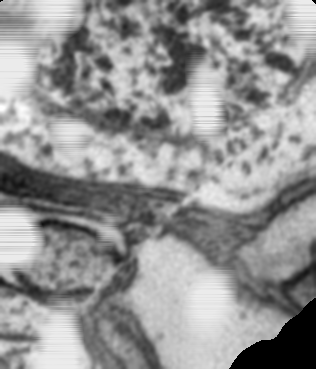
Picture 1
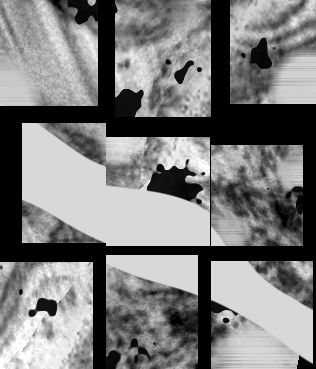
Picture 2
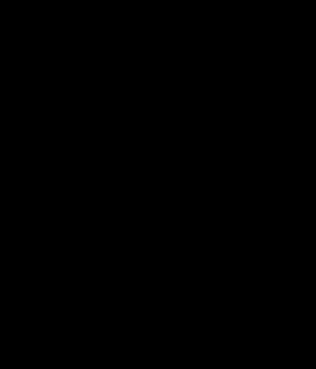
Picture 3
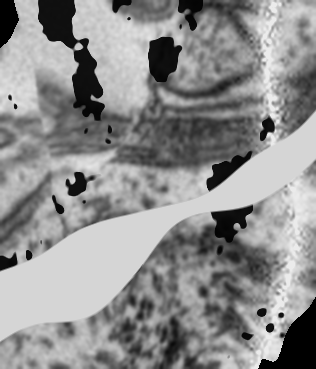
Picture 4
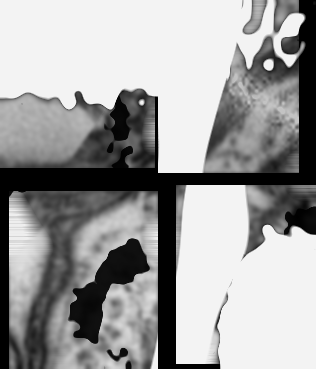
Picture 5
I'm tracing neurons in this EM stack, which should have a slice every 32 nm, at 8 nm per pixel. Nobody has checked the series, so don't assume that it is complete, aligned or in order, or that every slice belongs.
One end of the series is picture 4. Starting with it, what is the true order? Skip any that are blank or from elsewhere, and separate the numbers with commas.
4, 2, 1, 5

